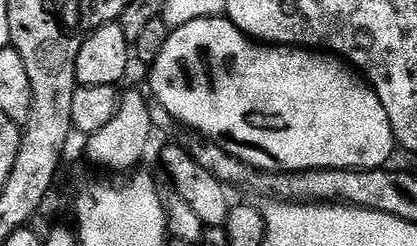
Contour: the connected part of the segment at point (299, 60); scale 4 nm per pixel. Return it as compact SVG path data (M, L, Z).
M225 16L211 18L195 18L195 22L187 22L183 26L172 29L163 46L159 50L159 58L148 69L149 88L153 91L152 99L161 104L173 115L178 125L186 124L198 132L210 144L218 144L227 154L239 158L250 168L263 172L314 172L316 168L384 168L393 156L395 141L391 130L391 118L387 118L387 110L383 110L383 102L375 94L368 80L362 78L344 59L321 50L310 50L296 46L270 46L258 42L240 32Z

